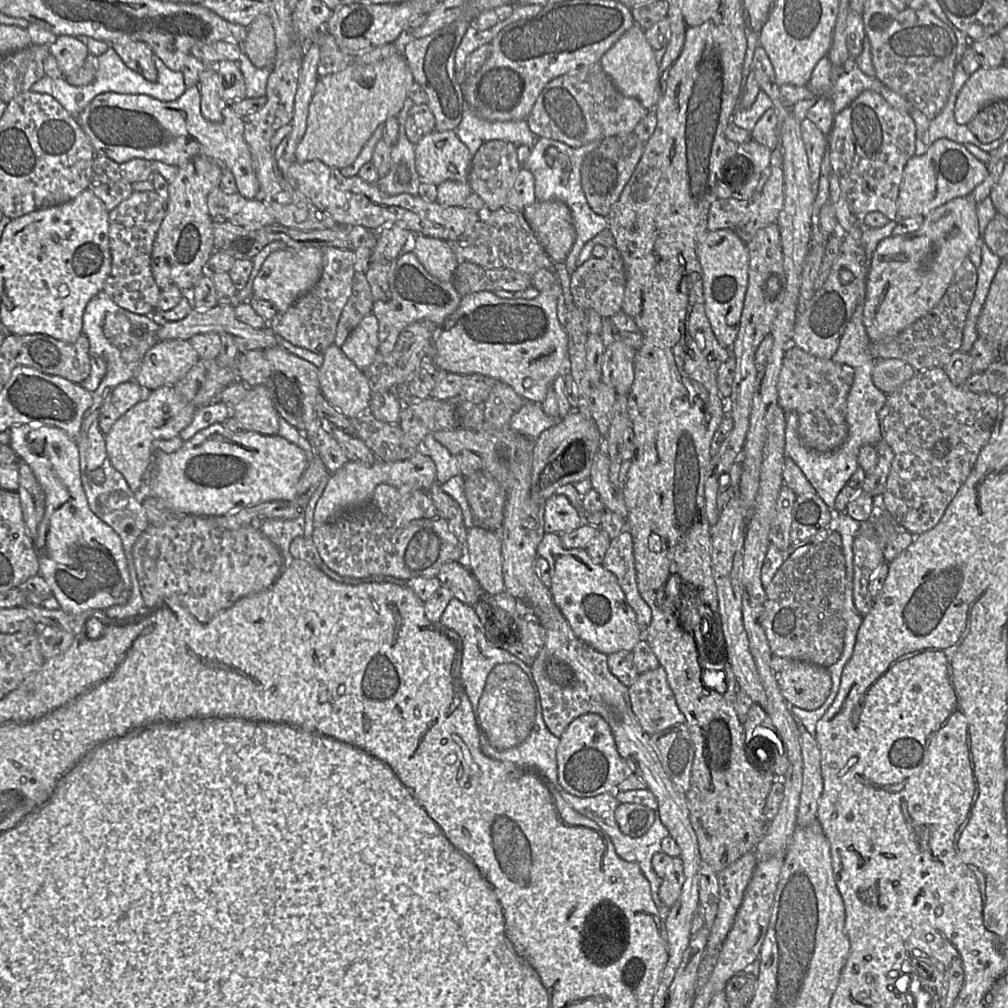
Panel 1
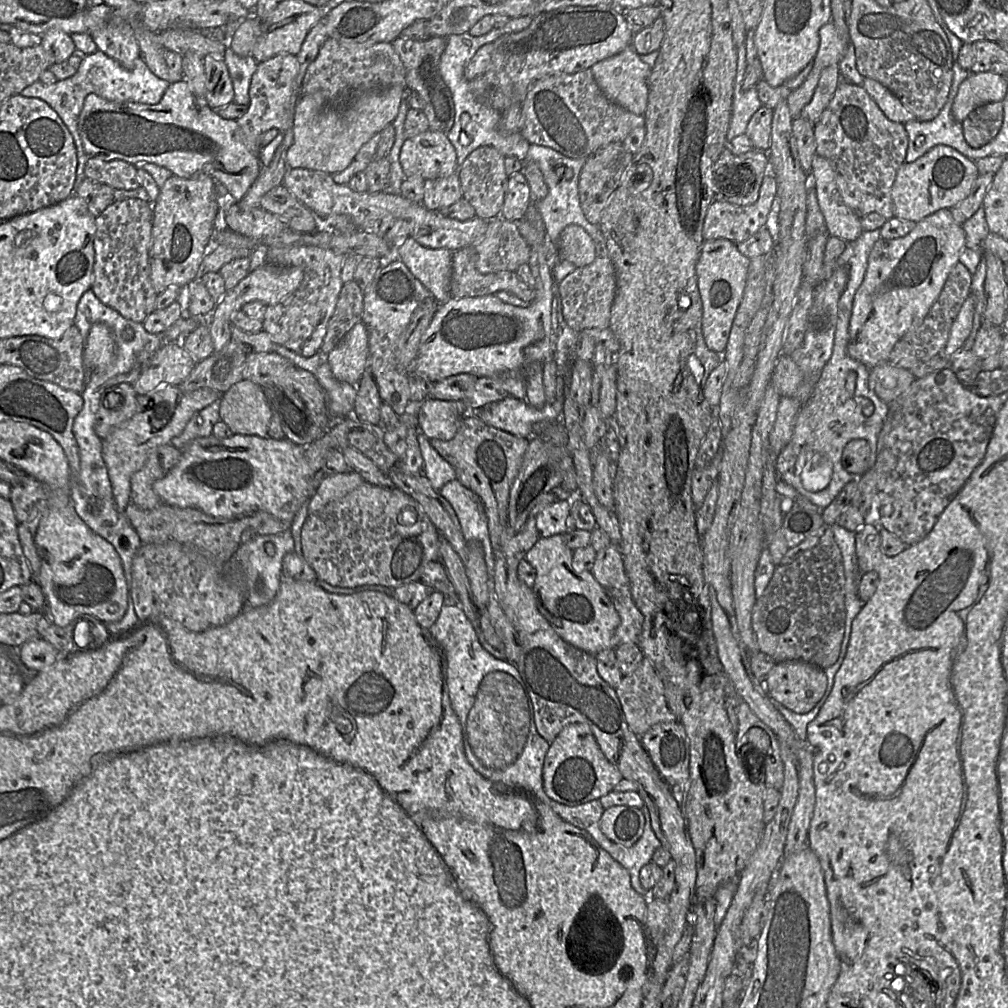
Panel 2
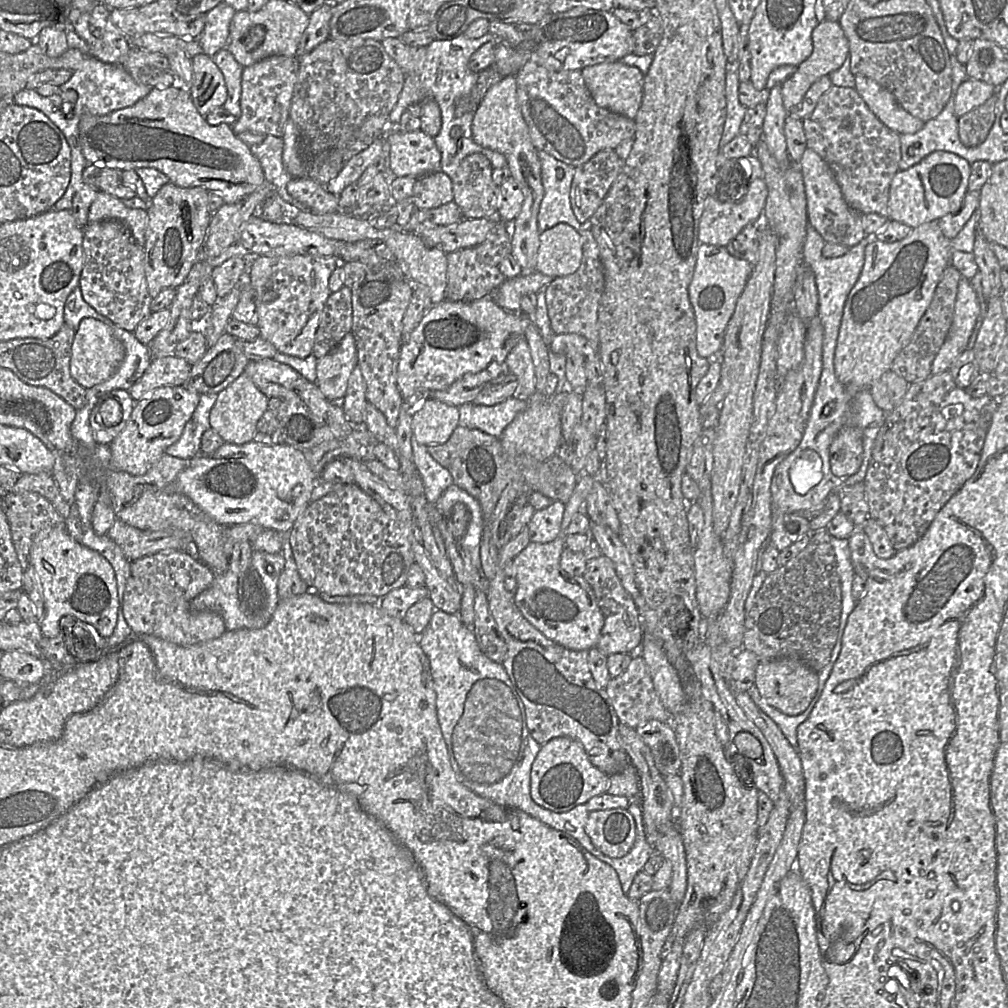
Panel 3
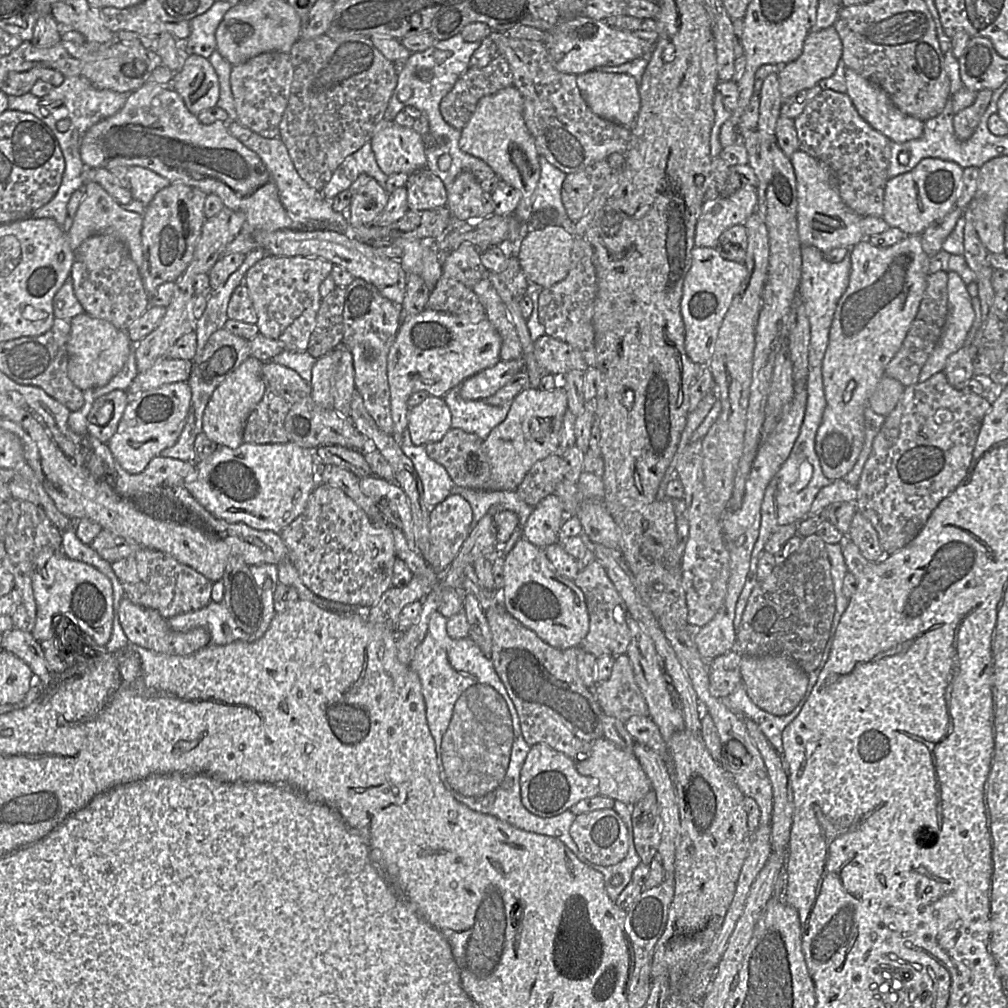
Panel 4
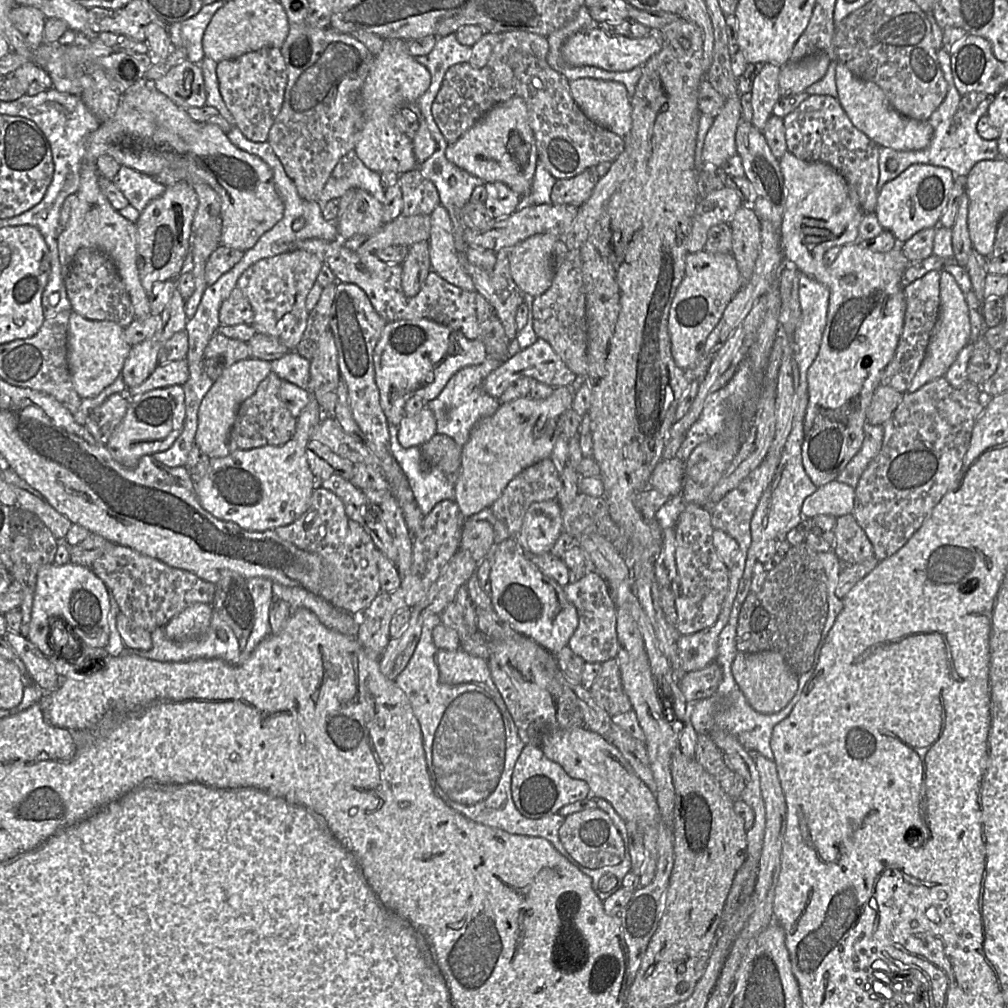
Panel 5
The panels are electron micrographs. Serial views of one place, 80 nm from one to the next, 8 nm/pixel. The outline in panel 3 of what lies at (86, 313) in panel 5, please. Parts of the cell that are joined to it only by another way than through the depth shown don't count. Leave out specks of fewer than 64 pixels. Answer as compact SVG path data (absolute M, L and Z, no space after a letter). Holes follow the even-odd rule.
M115 219L88 223L83 230L83 269L78 286L82 297L115 325L133 332L151 313L152 297L143 265L144 248L136 243L131 230Z

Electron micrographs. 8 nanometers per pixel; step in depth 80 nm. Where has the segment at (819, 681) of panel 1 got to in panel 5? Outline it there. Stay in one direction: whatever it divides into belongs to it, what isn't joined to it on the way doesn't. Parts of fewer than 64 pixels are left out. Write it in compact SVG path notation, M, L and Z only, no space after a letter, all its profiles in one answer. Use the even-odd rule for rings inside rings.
M739 652L731 664L731 673L748 704L759 713L774 714L781 711L798 691L799 675L790 668L784 657L777 652Z

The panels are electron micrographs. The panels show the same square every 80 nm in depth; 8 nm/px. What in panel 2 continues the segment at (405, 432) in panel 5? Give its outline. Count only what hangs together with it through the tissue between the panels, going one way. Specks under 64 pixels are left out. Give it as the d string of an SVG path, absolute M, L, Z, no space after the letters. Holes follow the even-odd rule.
M428 398L417 407L418 430L430 440L449 441L466 414L467 407L463 402Z

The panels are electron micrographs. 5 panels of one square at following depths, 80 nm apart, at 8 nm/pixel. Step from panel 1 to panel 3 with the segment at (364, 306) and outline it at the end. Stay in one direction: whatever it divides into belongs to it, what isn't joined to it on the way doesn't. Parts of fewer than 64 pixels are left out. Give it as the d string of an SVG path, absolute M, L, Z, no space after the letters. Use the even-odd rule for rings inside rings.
M343 286L330 294L320 317L312 354L320 359L349 332L353 323L351 287Z

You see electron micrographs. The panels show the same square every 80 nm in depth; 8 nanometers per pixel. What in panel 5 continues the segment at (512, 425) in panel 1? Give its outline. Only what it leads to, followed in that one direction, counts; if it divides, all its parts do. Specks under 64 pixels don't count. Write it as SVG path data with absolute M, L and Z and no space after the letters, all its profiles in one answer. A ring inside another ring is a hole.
M487 356L481 364L460 369L449 379L439 395L426 403L426 406L434 413L437 434L450 436L458 444L464 445L477 421L497 411L501 404L500 400L486 393L482 384L484 379L502 362Z

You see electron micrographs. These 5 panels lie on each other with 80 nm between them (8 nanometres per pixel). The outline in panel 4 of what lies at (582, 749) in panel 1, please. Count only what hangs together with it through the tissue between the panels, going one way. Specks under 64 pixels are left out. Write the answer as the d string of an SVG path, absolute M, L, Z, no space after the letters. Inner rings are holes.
M544 743L531 746L520 773L521 801L531 813L552 817L569 810L582 799L599 795L596 778L580 774L575 760Z

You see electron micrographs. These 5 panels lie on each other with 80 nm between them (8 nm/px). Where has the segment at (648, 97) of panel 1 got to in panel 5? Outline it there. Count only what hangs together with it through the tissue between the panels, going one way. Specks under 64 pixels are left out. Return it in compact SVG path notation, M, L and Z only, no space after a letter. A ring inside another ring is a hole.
M579 78L570 82L570 93L588 119L627 137L631 130L631 97L626 87L614 81Z

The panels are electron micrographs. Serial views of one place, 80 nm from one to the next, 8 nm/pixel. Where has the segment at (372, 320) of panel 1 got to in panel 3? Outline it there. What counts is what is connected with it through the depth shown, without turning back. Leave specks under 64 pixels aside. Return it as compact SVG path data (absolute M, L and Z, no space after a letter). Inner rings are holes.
M352 332L325 356L316 366L316 385L331 402L340 402L345 396L348 380L357 367L357 349Z

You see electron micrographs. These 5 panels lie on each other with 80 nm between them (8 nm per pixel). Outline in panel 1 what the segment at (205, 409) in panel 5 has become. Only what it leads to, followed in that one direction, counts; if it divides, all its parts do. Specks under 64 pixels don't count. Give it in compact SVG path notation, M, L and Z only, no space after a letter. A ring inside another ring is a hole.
M264 385L251 387L240 402L230 406L230 416L235 418L245 431L254 431L268 436L278 434L280 416L275 411L269 391Z

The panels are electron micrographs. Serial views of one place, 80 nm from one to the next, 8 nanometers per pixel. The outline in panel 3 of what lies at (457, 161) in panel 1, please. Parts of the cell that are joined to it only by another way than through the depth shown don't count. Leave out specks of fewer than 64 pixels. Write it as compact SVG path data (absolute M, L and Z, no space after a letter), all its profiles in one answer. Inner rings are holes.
M393 128L382 136L389 144L389 170L394 176L421 176L427 173L440 171L442 154L435 144L433 136L422 130L405 132Z

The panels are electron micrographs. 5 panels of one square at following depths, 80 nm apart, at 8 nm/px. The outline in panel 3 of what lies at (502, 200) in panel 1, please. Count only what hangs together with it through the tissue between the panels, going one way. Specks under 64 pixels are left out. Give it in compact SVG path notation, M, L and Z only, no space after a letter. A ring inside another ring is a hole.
M481 153L468 155L456 169L452 179L453 201L459 206L464 219L498 218L500 189L492 179L493 168Z

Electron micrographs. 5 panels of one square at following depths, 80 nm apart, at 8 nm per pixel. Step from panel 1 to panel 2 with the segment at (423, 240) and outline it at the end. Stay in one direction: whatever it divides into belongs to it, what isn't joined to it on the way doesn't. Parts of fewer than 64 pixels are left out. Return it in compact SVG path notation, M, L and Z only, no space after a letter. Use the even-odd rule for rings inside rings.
M412 236L395 250L391 249L391 255L396 255L408 267L437 303L450 297L452 254L446 248L425 247Z

